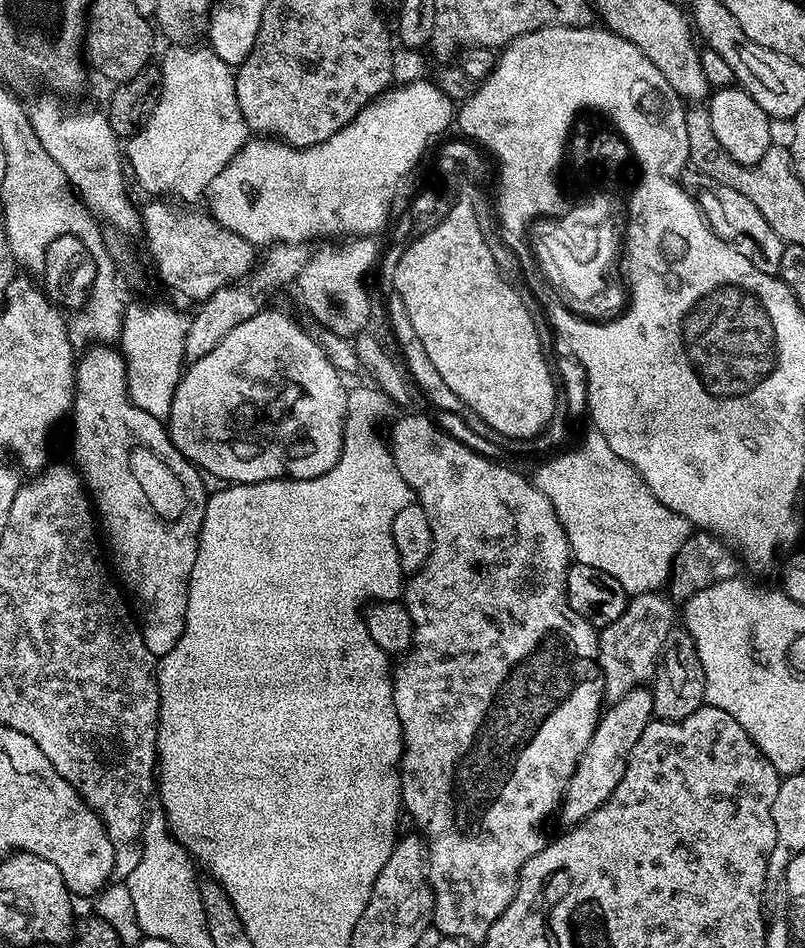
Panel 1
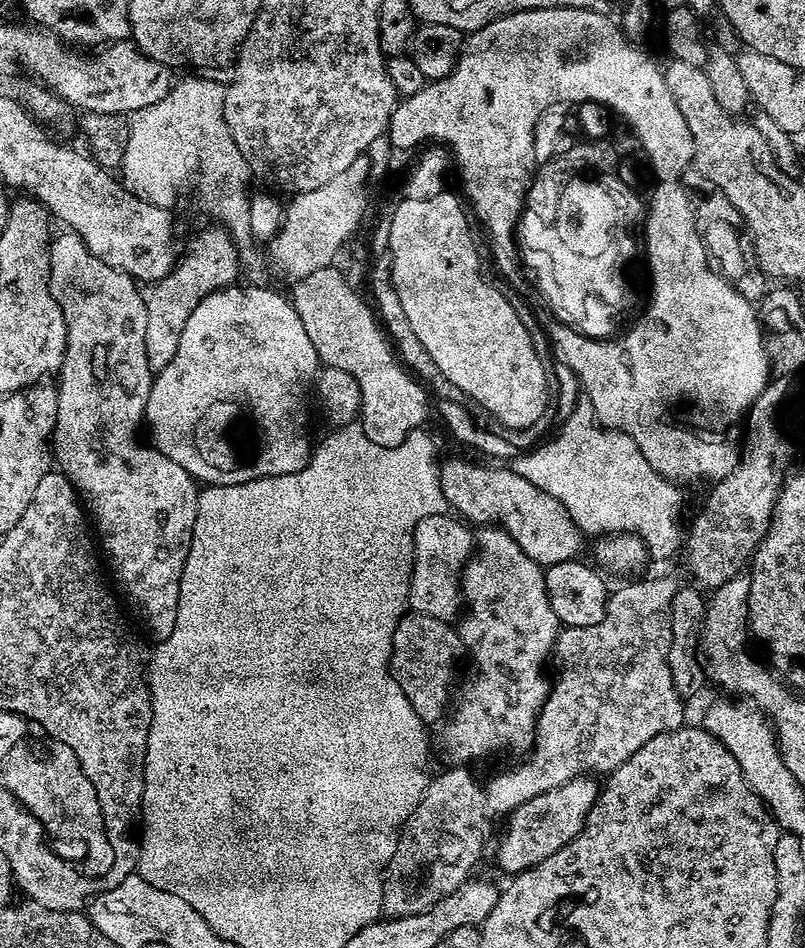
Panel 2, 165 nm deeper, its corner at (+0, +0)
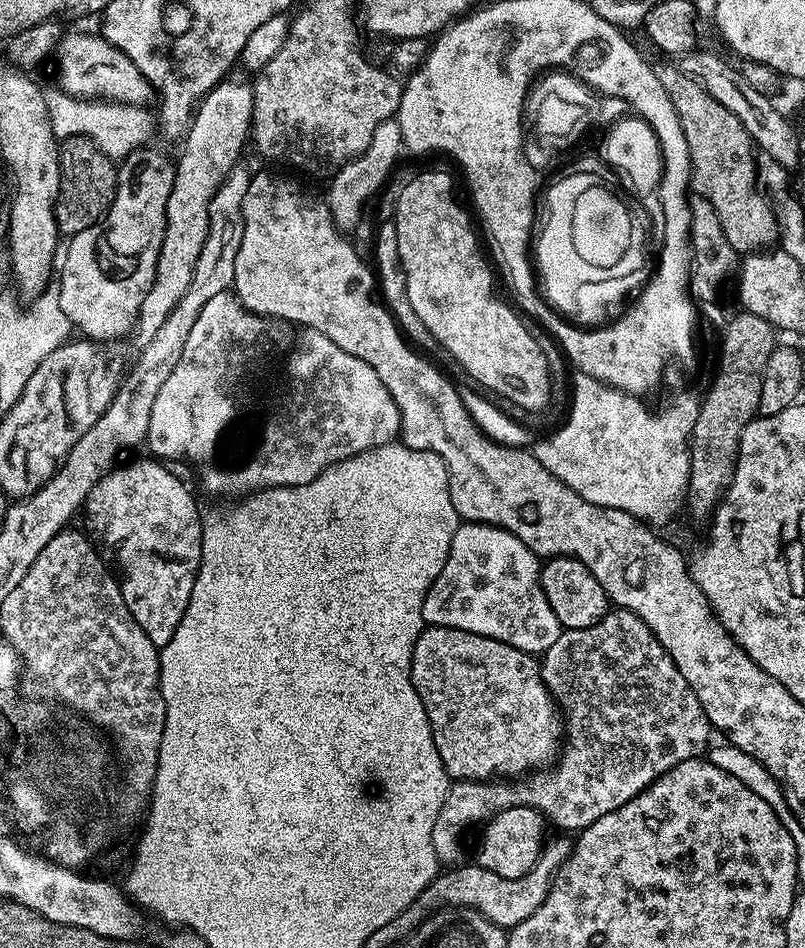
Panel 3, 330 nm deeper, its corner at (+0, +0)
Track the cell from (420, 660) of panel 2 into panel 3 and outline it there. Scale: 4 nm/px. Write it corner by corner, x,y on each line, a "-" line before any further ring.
428,626
412,650
412,685
418,698
422,698
442,766
453,781
520,778
557,759
562,746
562,716
544,686
535,655
482,634

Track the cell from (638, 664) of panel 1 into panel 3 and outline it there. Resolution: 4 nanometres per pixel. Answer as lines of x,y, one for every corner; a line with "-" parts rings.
616,608
604,613
604,617
597,624
591,624
588,628
566,628
560,633
560,637
555,644
539,657
540,676
544,680
544,686
553,700
556,701
557,709
562,713
562,732
566,739
562,744
562,751
559,753
558,759
554,766
547,770
536,770
527,778
520,778
513,782
508,778
493,778
487,780
458,780
449,787
442,808
438,810
438,818
434,822
434,830
432,831
432,845
434,846
434,854
437,861
443,862
445,865
452,866
461,859
460,855
464,852
464,844
460,841
460,835
467,828
483,825
493,814
506,810
507,808
534,808
541,816
552,820
560,827
560,830
568,830
564,828
573,828
579,830
590,826
594,822
598,822
598,818
602,818
602,814
610,814
630,801
644,788
652,784
657,777
661,776
666,770
673,768
678,762
683,760
697,759
709,747
708,739
714,736
714,729
709,724
706,714
702,710
702,706
698,702
698,698
694,694
694,690
686,682
686,678
682,678
678,674
678,670
674,666
674,662
667,654
662,654
662,649
658,638
654,638
654,634
650,630
650,626
646,626
646,622
642,622
642,618
638,618
632,612
627,612
625,608

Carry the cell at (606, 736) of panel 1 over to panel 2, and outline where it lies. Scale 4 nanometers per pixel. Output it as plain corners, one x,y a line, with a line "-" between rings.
591,775
580,776
566,782
566,786
538,794
538,798
530,798
530,802
522,802
522,806
511,812
506,820
508,829
496,852
501,870
507,874
525,872
538,866
538,862
546,862
546,858
558,854
558,850
566,847
587,824
588,816
602,791
601,785
596,785
592,780
595,779

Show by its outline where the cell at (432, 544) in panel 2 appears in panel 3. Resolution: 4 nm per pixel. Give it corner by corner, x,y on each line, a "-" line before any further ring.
462,522
451,538
443,570
424,595
420,613
428,626
446,626
543,655
562,631
540,582
541,561
513,532
492,524

